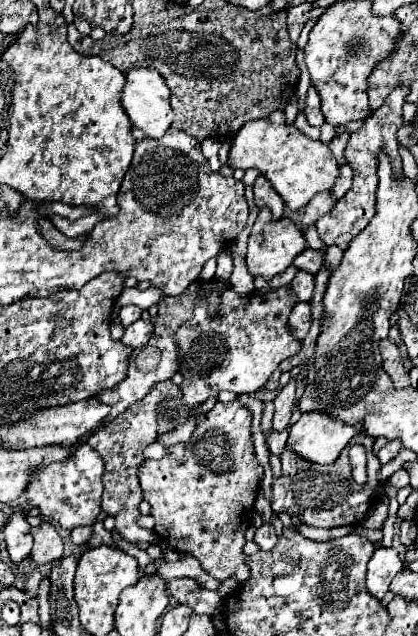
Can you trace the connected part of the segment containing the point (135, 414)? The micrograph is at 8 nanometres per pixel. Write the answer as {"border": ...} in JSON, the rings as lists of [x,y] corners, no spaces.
{"border":[[[165,381],[165,383],[159,383],[153,391],[149,391],[149,395],[145,399],[141,399],[139,403],[133,403],[125,413],[121,413],[117,419],[113,419],[105,427],[101,427],[97,433],[93,433],[89,439],[91,447],[105,461],[101,507],[105,513],[115,517],[115,529],[119,531],[119,535],[123,539],[127,539],[131,543],[137,543],[137,541],[153,543],[155,541],[155,533],[139,527],[139,523],[137,523],[139,515],[141,515],[139,503],[143,501],[137,471],[139,471],[141,463],[145,461],[143,451],[145,451],[145,447],[155,443],[159,439],[159,435],[173,431],[177,427],[177,423],[185,423],[189,419],[189,415],[191,415],[191,409],[185,407],[181,389],[175,383]]]}

